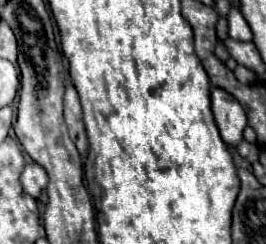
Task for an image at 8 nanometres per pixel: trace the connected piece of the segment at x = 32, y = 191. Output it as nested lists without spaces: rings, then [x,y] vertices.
[[[37,163],[25,165],[25,169],[21,173],[21,185],[31,197],[37,199],[43,193],[43,189],[47,187],[47,181],[49,181],[49,177],[41,165],[37,165]]]

